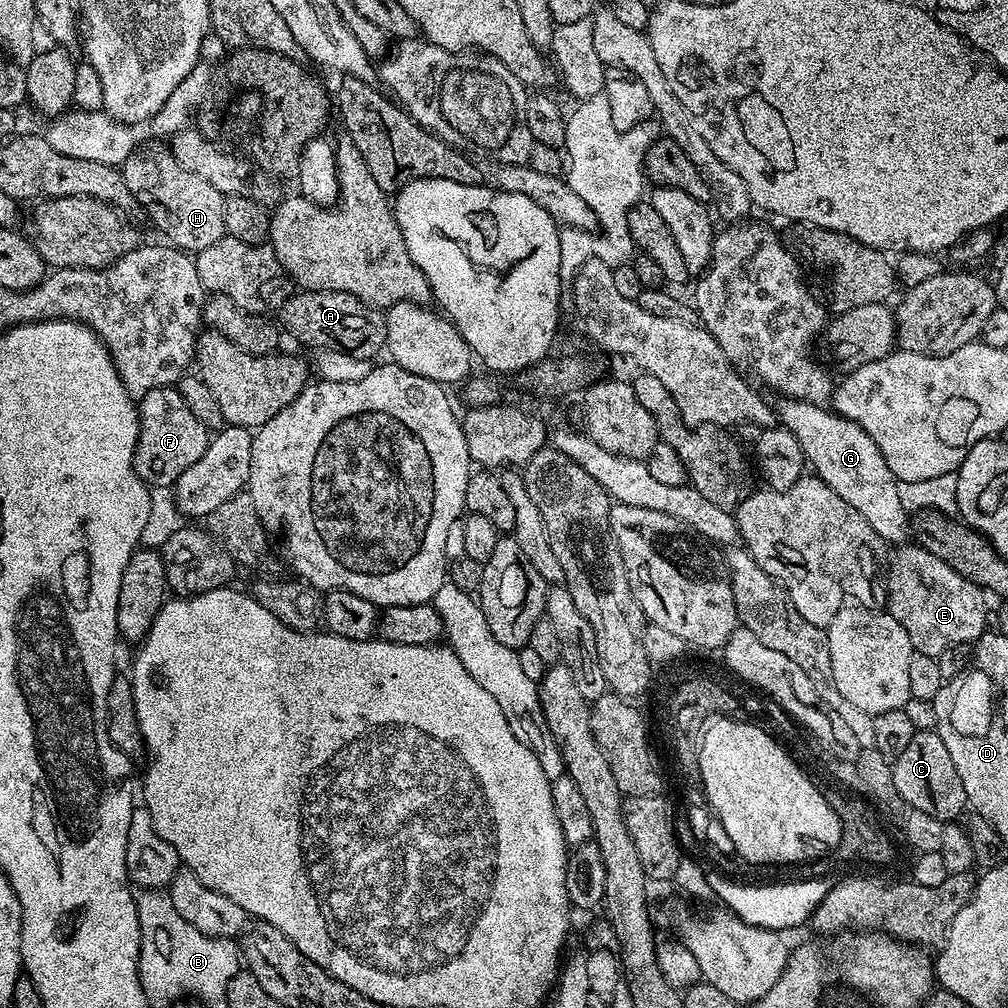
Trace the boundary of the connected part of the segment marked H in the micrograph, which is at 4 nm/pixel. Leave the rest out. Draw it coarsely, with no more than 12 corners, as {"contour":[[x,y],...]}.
{"contour":[[164,142],[122,165],[133,201],[189,254],[226,234],[225,193]]}

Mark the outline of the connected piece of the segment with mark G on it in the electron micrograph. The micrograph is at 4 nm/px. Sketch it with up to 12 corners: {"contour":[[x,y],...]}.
{"contour":[[825,405],[776,410],[813,473],[881,541],[912,520],[877,443]]}

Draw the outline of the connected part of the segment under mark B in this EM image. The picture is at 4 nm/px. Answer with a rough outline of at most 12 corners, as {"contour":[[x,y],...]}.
{"contour":[[163,891],[135,897],[149,1000],[208,1000],[242,968],[235,939],[190,926]]}

